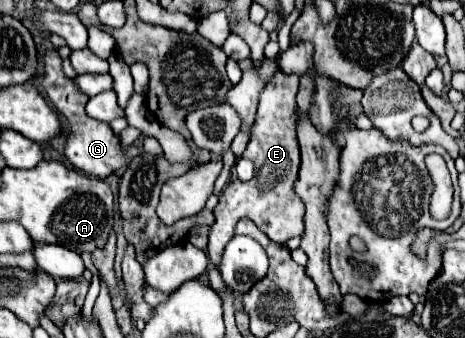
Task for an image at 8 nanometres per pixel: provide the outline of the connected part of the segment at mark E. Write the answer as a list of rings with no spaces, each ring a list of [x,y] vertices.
[[[275,72],[259,94],[259,110],[255,118],[255,126],[251,130],[251,140],[243,152],[243,158],[249,158],[255,164],[255,176],[249,182],[235,180],[227,184],[219,204],[215,206],[215,224],[209,232],[209,246],[207,256],[209,260],[219,266],[223,250],[227,242],[235,236],[235,226],[241,218],[251,218],[261,232],[265,232],[275,242],[287,242],[293,236],[303,232],[303,216],[305,204],[295,194],[293,184],[299,172],[299,142],[297,142],[297,96],[299,78],[285,76],[283,72]]]

